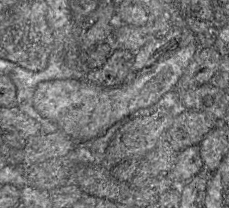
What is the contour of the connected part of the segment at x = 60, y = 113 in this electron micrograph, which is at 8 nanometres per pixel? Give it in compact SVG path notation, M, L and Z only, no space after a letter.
M197 44L179 48L161 60L152 71L116 87L98 86L85 78L40 82L33 96L33 105L41 116L56 123L60 130L77 143L89 141L133 112L156 104L162 96L176 89L180 78L199 49Z

